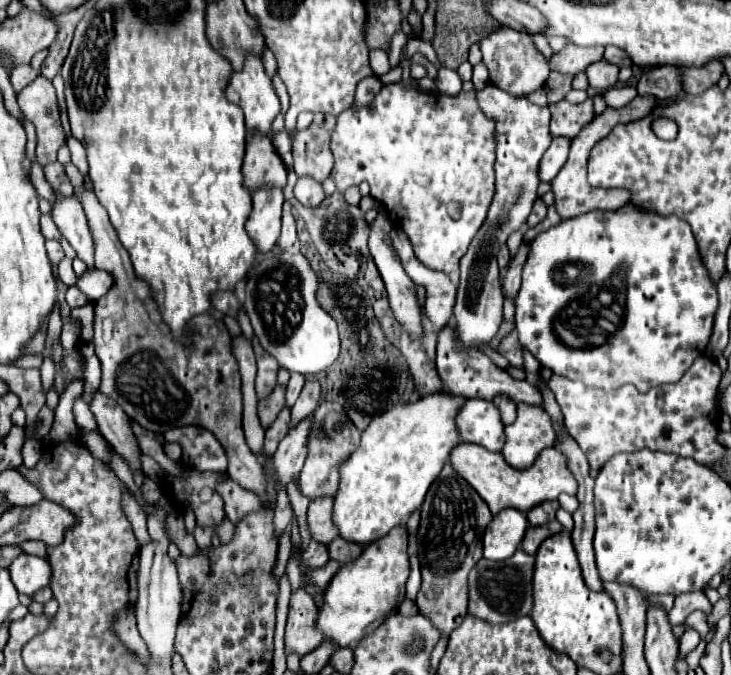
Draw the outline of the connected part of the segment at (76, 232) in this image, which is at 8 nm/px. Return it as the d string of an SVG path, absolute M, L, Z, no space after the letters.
M54 194L54 206L52 206L52 218L62 232L62 236L70 242L70 246L76 250L76 256L86 262L88 270L94 270L94 246L90 238L90 228L86 222L86 216L82 214L82 204L76 196L62 196Z

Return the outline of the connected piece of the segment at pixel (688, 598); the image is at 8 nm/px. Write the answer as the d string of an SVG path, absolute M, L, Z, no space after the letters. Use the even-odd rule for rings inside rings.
M684 592L684 594L678 594L676 596L676 602L674 602L674 608L670 610L670 624L672 626L678 626L684 622L684 618L694 612L694 610L702 610L706 614L712 612L712 604L708 602L706 594L704 592Z

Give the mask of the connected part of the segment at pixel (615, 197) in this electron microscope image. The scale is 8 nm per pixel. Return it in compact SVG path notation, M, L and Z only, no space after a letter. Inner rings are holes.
M636 96L628 106L624 108L606 108L602 114L594 116L594 120L584 126L580 130L580 134L572 140L572 146L570 146L570 158L568 162L562 166L562 170L558 172L558 176L552 180L552 192L556 196L556 208L558 208L558 214L562 216L562 220L568 220L568 218L574 218L574 216L580 216L580 214L586 214L586 212L592 212L592 210L618 210L622 208L628 200L630 200L630 192L626 188L592 188L586 180L586 164L588 164L588 156L590 156L590 150L592 146L606 138L610 134L610 130L620 124L620 122L632 122L632 120L640 120L644 116L648 116L654 106L656 106L656 98L654 96Z

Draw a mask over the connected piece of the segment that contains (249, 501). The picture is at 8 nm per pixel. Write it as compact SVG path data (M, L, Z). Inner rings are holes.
M234 480L218 484L218 492L220 492L222 500L224 500L226 516L230 518L232 524L238 524L248 514L262 510L260 498L256 498L254 492L244 490L242 486L238 486Z

